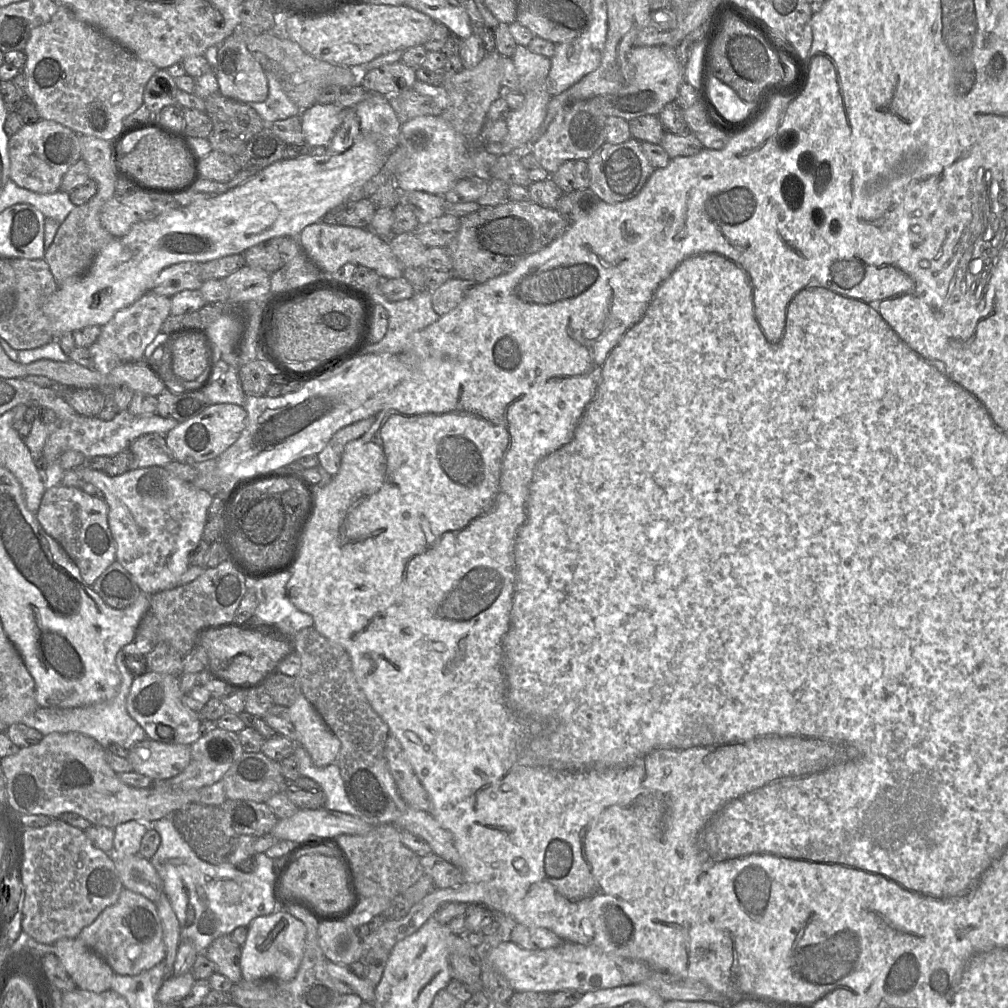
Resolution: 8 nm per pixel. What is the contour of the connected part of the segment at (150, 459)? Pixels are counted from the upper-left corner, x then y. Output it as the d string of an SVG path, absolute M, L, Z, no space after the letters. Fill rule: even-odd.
M149 433L138 437L132 442L129 450L134 455L137 468L164 467L174 460L165 437L156 433Z

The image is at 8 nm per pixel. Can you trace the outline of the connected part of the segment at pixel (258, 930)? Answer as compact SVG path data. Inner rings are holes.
M280 908L270 915L254 918L248 925L248 935L241 946L242 979L274 979L282 982L292 980L303 958L305 938L305 924Z

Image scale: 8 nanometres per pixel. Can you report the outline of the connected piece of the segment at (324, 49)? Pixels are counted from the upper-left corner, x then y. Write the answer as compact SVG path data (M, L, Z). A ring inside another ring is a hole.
M373 3L349 4L336 13L316 19L278 14L286 37L312 57L349 68L363 68L373 59L396 50L423 45L432 33L435 21L406 5Z

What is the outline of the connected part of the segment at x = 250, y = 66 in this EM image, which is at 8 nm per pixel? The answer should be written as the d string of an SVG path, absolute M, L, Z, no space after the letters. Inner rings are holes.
M243 27L235 30L218 45L215 75L219 93L244 103L262 102L268 97L268 80L261 63L251 54L244 41Z

